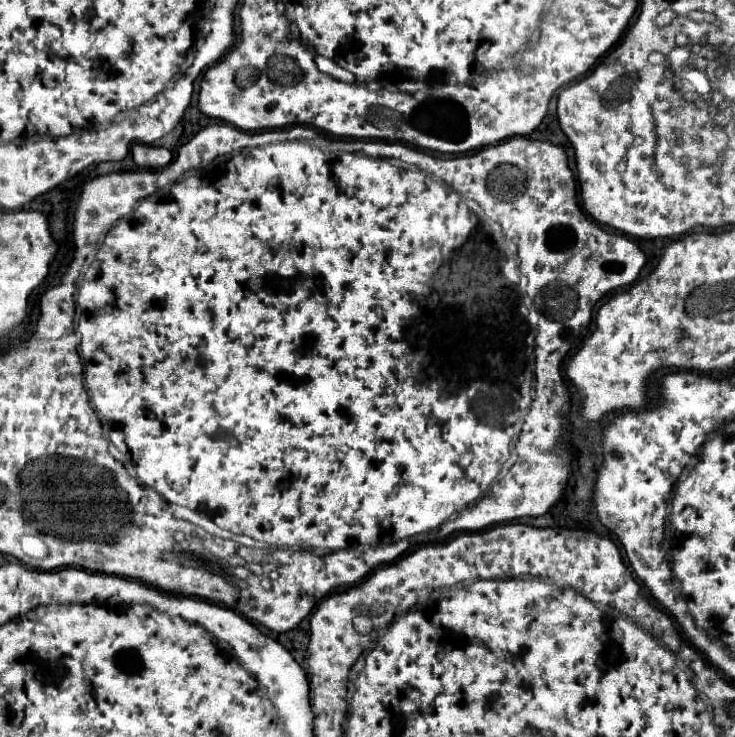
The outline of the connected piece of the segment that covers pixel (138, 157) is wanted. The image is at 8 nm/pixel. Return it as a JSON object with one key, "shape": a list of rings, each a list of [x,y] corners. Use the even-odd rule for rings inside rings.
{"shape":[[[135,144],[131,150],[131,156],[135,164],[141,168],[163,168],[171,160],[171,152],[167,148],[145,146],[145,144]]]}

